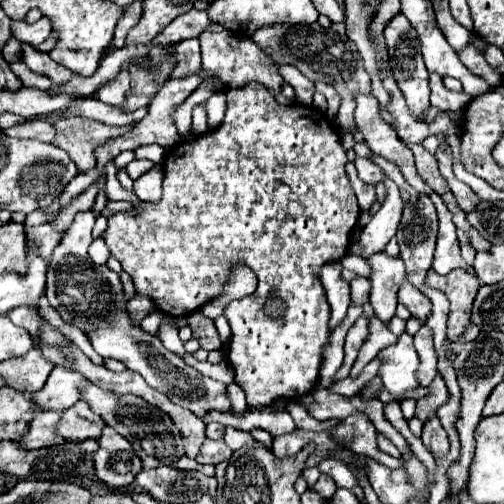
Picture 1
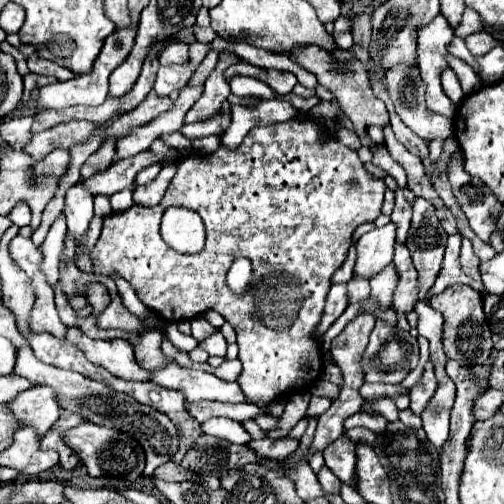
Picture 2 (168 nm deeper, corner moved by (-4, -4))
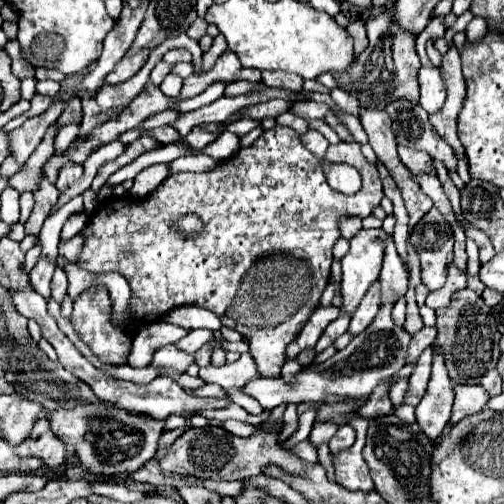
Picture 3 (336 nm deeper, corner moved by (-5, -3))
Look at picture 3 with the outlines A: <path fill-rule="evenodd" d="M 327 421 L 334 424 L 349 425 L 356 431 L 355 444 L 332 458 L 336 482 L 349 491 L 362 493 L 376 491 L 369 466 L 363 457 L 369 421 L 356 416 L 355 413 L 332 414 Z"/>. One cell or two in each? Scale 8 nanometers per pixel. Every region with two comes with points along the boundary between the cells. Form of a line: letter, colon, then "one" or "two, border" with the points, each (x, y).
A: one

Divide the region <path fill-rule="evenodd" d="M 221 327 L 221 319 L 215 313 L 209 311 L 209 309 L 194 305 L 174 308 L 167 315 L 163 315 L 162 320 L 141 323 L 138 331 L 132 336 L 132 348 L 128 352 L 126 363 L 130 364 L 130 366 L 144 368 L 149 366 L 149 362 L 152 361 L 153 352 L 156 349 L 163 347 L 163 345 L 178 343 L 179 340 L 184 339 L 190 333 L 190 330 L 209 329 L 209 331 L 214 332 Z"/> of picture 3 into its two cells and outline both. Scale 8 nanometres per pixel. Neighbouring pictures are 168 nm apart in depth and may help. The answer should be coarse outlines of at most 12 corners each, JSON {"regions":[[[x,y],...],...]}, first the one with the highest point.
{"regions":[[[194,305],[163,315],[162,321],[185,329],[222,327],[215,313]],[[162,320],[141,323],[126,363],[144,368],[153,352],[190,333]]]}

